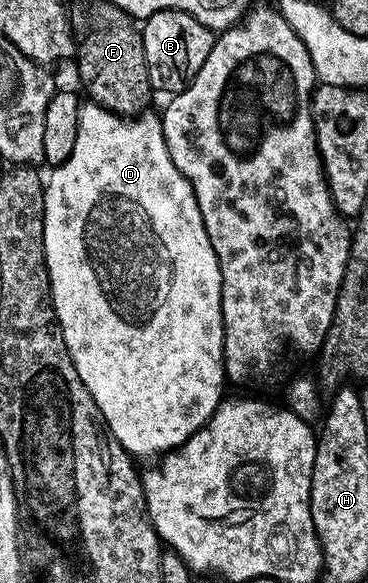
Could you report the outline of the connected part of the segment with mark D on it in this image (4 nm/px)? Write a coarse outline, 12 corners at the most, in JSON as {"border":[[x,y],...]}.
{"border":[[151,110],[43,190],[55,319],[135,458],[225,396],[221,266]]}

